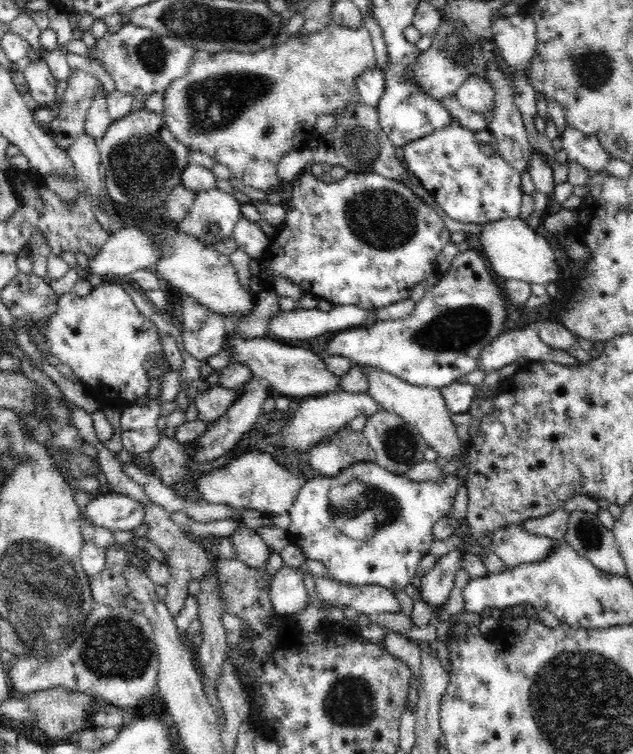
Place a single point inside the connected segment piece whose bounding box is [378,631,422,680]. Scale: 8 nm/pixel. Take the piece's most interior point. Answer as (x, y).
(398, 644)

